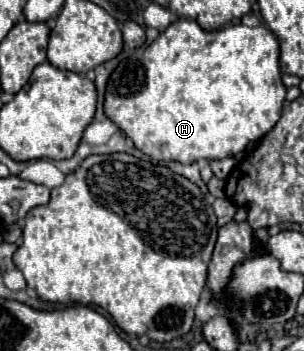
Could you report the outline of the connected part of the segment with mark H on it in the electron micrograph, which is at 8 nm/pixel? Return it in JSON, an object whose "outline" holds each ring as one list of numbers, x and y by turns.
{"outline":[[181,18,173,22,165,32,157,36,153,44,149,44,141,56,127,58,119,62,115,72,111,74,107,82,107,96,105,96,105,114,133,140,135,148,139,148,143,154,155,158,155,160,177,160,181,164,191,164,197,162,199,158,205,160,223,160,229,156,237,156,247,148,247,144,261,140,273,126,277,124,277,118,281,118,281,110,285,104,285,94,287,88,281,82,281,70,279,70,279,40,267,26,257,26,249,28,245,24,235,24,235,26,225,26,219,30,203,30,197,22,189,18]]}

